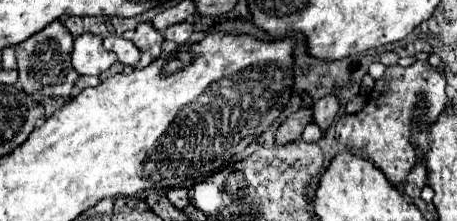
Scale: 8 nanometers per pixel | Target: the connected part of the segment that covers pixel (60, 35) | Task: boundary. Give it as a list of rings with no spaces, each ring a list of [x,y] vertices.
[[[54,21],[46,29],[38,31],[38,35],[32,35],[24,43],[20,43],[20,53],[16,55],[18,59],[18,75],[20,75],[20,87],[28,95],[44,95],[44,97],[62,97],[70,99],[72,89],[76,85],[76,79],[80,77],[78,71],[74,71],[70,63],[70,53],[72,53],[72,35],[70,31],[60,23]]]

